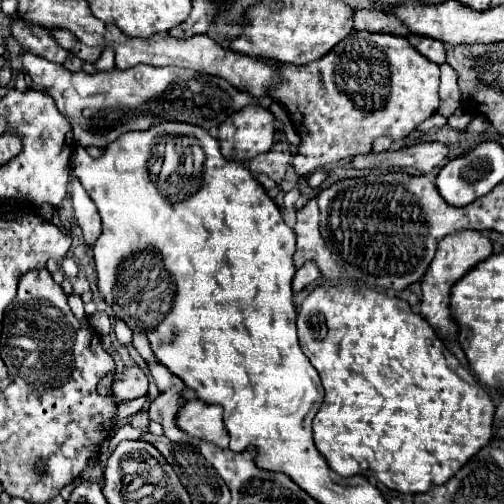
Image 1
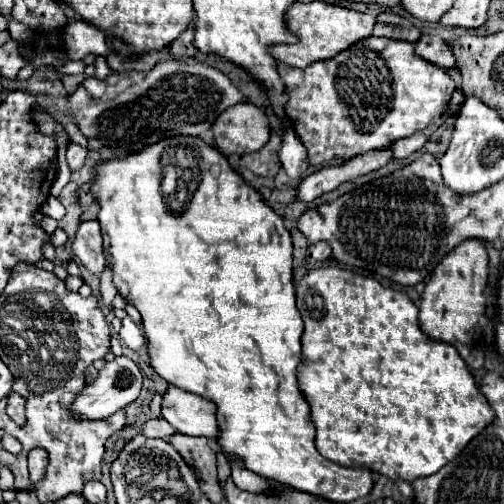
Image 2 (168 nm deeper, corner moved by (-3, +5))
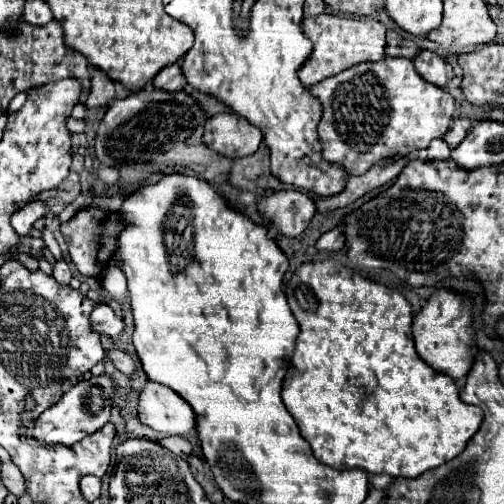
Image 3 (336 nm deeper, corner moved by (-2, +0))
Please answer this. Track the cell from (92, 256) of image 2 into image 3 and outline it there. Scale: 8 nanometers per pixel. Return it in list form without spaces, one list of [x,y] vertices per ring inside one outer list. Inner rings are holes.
[[[98,305],[92,309],[90,325],[94,333],[108,335],[108,337],[116,337],[124,329],[124,321],[118,319],[108,305]]]

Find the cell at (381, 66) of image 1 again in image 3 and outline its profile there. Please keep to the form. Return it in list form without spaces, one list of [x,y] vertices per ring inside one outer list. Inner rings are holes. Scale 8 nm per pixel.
[[[386,57],[382,63],[360,63],[358,67],[350,67],[322,83],[308,87],[314,97],[320,99],[324,115],[318,125],[318,137],[322,143],[324,157],[332,163],[344,165],[352,175],[364,175],[372,165],[394,159],[406,157],[418,149],[426,149],[432,139],[442,137],[450,125],[454,115],[454,99],[440,87],[426,83],[414,69],[410,59],[394,59]]]

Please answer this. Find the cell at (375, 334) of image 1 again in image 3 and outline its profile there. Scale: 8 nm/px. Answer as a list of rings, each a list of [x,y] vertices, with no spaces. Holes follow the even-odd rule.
[[[312,259],[294,271],[284,293],[300,333],[282,381],[282,401],[320,463],[414,479],[464,451],[484,415],[460,401],[452,377],[436,373],[418,357],[410,331],[410,303],[398,291],[362,277],[358,269],[336,259]]]

